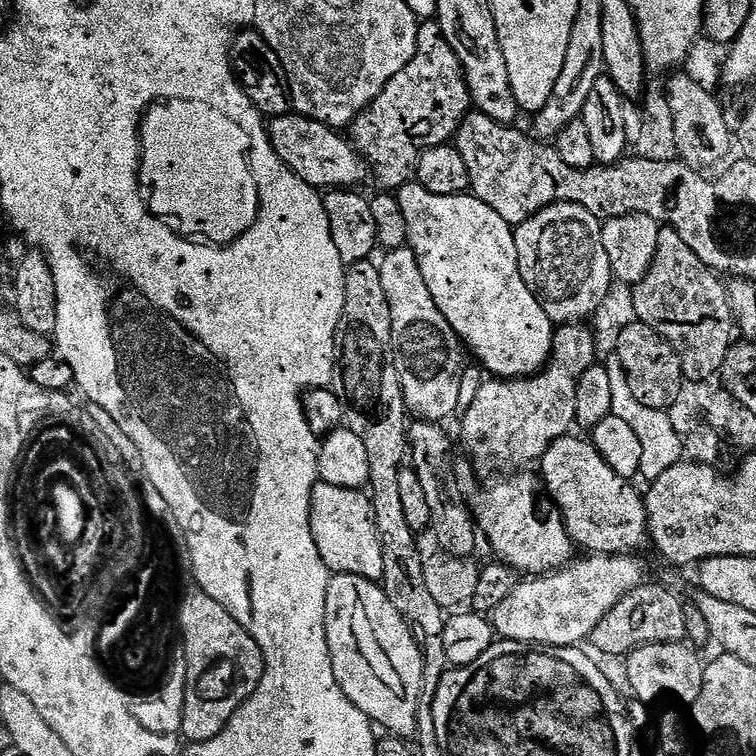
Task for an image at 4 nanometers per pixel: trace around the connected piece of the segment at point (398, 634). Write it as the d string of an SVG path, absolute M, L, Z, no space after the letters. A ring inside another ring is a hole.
M333 575L326 590L326 642L334 666L334 678L342 686L342 694L366 714L373 725L385 728L385 733L405 742L416 736L418 726L418 702L424 681L424 653L412 636L412 629L398 614L398 610L384 593L377 581L367 580L361 576Z

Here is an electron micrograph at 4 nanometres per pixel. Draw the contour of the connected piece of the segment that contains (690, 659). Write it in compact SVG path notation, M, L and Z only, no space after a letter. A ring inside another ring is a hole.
M687 643L679 644L643 644L628 653L628 684L636 691L635 699L649 706L691 706L698 702L704 685L705 661L695 647Z

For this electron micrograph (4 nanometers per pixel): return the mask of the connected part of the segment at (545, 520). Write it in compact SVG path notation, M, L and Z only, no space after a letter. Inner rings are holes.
M516 476L505 484L497 486L493 492L484 492L476 501L471 501L470 507L473 517L482 533L483 539L492 543L492 548L497 552L503 563L515 568L517 573L527 574L535 578L549 572L557 571L573 559L574 543L568 528L564 525L564 516L551 499L536 493L536 484L524 476Z

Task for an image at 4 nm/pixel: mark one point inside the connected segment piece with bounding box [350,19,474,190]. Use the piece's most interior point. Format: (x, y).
(423, 106)

